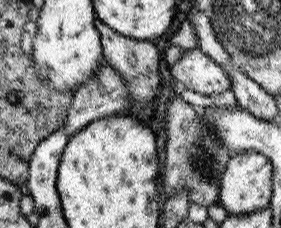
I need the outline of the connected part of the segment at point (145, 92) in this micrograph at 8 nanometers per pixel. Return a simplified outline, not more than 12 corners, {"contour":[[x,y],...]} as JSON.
{"contour":[[98,17],[104,63],[124,75],[146,106],[160,88],[151,40],[120,35]]}

